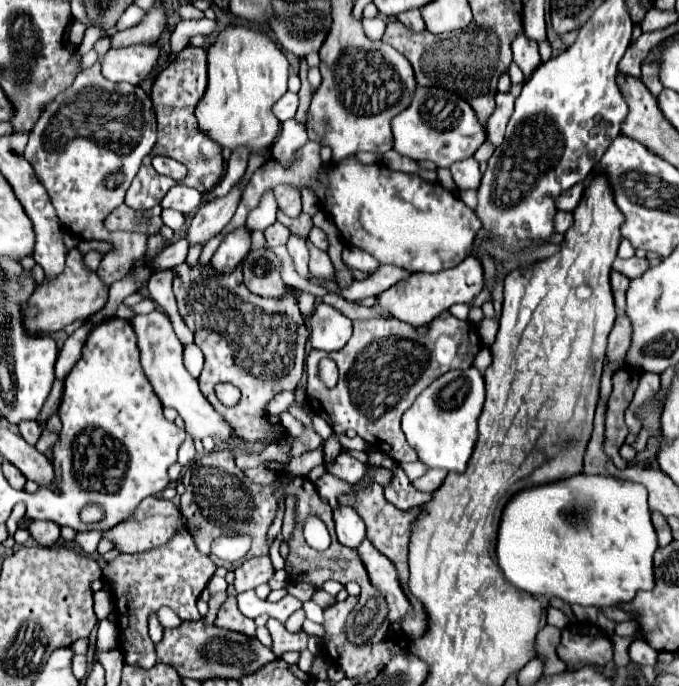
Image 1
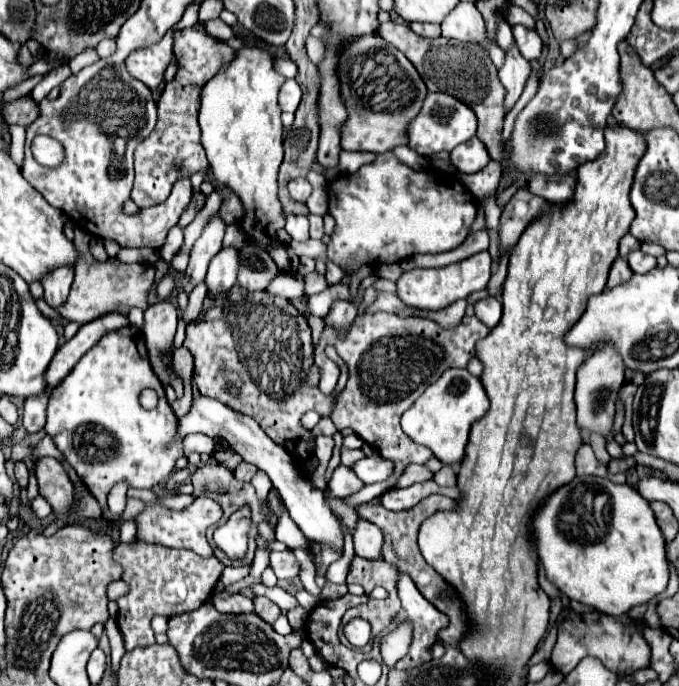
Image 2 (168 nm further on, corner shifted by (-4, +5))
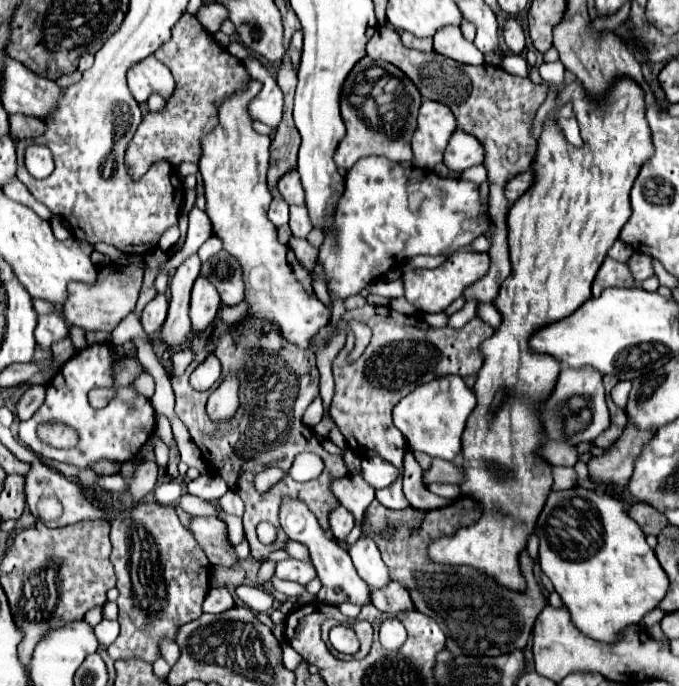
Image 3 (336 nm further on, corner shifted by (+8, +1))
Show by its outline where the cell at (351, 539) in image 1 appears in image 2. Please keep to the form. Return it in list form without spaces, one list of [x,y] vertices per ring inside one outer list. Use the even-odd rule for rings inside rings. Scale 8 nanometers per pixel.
[[[362,517],[358,519],[354,535],[352,535],[352,541],[354,541],[356,555],[366,557],[366,559],[382,557],[380,555],[380,549],[382,549],[382,531],[376,525],[368,523],[366,519],[362,519]]]

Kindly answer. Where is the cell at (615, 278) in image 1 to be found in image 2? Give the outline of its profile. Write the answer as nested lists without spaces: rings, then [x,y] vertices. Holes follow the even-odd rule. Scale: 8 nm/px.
[[[618,257],[618,259],[614,261],[614,265],[612,265],[612,269],[610,269],[610,277],[608,277],[608,289],[616,287],[616,285],[620,285],[620,283],[626,283],[630,277],[632,277],[632,269],[628,267],[626,259]]]

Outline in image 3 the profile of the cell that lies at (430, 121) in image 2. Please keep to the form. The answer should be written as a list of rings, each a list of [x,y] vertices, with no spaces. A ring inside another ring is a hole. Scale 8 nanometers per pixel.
[[[428,99],[422,101],[418,127],[412,137],[414,165],[432,171],[438,163],[442,163],[444,149],[454,129],[456,129],[456,119],[446,105]]]

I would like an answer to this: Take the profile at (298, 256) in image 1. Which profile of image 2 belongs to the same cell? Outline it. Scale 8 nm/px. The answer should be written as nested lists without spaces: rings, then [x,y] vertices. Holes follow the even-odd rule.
[[[290,215],[286,219],[286,231],[294,241],[308,241],[308,219],[304,215]]]

